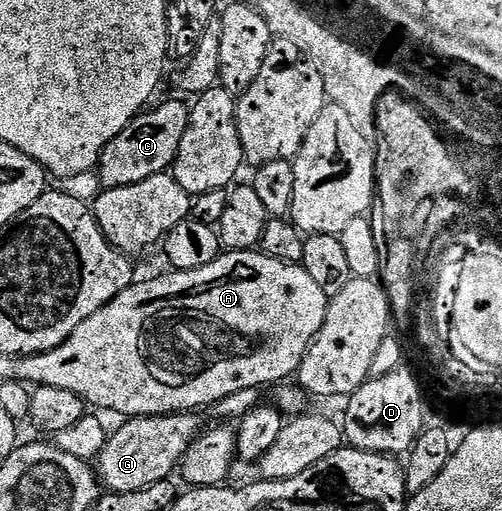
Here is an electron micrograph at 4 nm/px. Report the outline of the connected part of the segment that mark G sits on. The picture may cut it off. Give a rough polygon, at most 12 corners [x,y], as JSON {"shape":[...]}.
{"shape":[[196,416],[130,417],[95,461],[110,493],[170,480]]}

